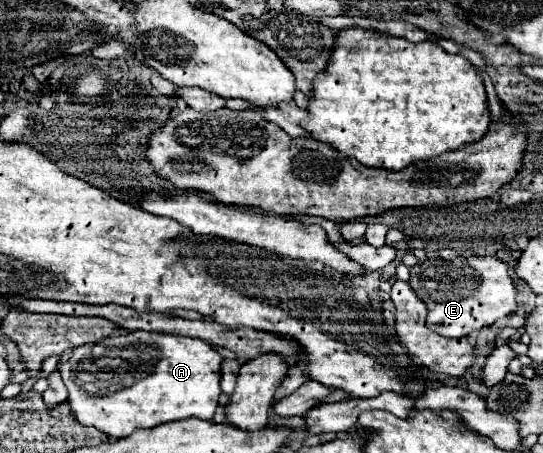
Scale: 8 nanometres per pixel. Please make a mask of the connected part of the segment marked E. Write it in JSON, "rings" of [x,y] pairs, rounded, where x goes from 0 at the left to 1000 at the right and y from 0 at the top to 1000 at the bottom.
{"rings":[[[842,567],[834,576],[823,572],[786,572],[768,581],[764,589],[757,589],[757,616],[753,629],[761,634],[761,642],[772,651],[772,660],[779,660],[779,669],[786,669],[790,695],[786,695],[786,717],[797,722],[808,740],[820,744],[856,744],[867,731],[882,731],[893,717],[908,717],[915,704],[948,691],[952,687],[952,629],[945,625],[945,616],[937,611],[937,589],[930,576],[915,572],[915,567]]]}

